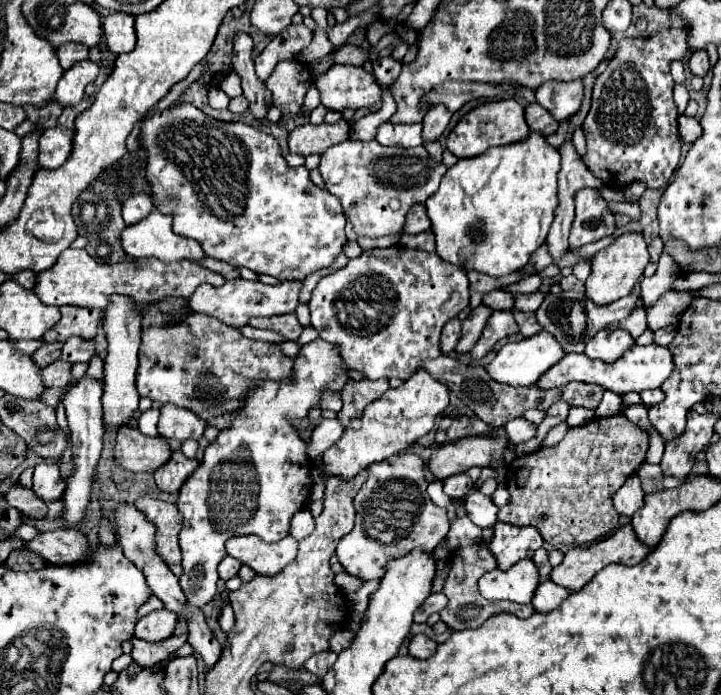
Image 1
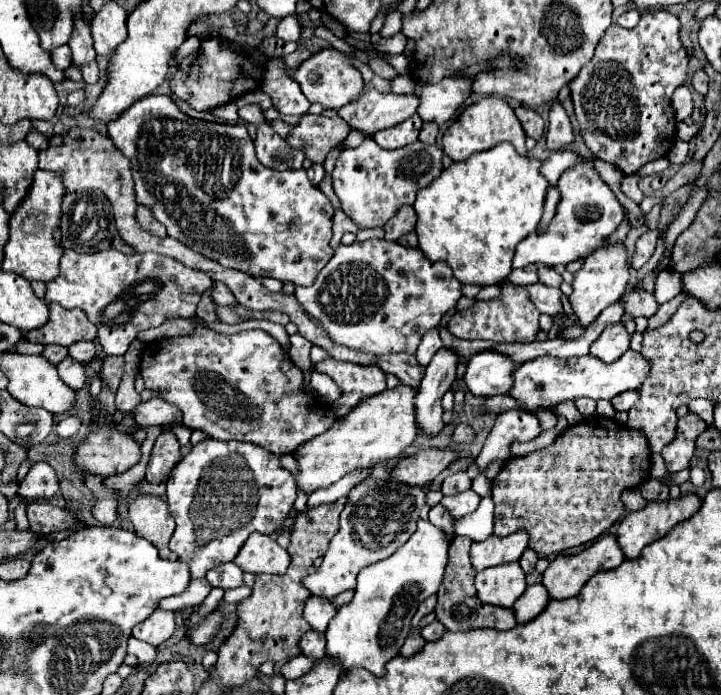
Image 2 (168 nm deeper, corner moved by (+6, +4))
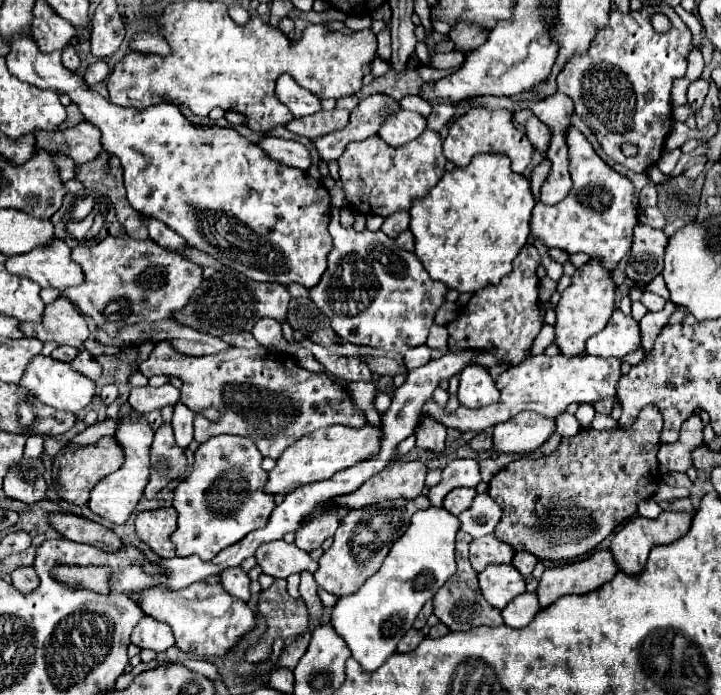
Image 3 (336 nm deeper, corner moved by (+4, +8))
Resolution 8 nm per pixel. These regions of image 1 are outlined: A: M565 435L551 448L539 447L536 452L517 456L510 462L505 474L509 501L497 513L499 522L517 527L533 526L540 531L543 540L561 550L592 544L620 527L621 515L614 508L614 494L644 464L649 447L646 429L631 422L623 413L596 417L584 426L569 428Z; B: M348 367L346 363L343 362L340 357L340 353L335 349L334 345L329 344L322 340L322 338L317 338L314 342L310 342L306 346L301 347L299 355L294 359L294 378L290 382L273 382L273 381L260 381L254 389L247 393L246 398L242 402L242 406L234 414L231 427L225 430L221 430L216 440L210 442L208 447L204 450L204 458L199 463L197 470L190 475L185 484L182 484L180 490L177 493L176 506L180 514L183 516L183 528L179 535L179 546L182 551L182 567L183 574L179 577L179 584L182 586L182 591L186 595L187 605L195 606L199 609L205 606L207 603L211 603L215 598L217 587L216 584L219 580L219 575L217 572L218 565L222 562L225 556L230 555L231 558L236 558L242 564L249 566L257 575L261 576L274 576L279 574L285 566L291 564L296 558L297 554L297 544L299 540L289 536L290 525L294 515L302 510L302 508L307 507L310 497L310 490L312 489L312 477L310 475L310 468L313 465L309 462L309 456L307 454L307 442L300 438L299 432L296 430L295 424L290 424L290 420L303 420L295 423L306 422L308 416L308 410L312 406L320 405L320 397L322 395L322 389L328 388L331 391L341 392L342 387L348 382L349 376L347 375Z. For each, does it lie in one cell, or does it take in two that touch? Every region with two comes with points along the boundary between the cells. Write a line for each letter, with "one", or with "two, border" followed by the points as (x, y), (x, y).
A: one
B: two, border (288, 535), (272, 542), (267, 542), (256, 534), (232, 536), (224, 545), (227, 554)

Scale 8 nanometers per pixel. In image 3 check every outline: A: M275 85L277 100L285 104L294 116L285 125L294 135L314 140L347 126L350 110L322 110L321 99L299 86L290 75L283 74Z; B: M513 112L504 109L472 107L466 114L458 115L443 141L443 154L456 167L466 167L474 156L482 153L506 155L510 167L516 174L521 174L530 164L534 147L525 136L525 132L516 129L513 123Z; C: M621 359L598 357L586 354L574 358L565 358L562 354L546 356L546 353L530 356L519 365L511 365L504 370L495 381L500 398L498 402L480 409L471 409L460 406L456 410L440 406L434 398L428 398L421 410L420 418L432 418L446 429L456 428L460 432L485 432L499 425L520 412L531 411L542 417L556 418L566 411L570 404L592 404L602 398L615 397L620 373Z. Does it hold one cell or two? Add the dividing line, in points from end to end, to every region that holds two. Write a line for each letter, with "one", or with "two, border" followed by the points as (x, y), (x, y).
A: two, border (321, 109), (310, 115), (294, 117)
B: one
C: one

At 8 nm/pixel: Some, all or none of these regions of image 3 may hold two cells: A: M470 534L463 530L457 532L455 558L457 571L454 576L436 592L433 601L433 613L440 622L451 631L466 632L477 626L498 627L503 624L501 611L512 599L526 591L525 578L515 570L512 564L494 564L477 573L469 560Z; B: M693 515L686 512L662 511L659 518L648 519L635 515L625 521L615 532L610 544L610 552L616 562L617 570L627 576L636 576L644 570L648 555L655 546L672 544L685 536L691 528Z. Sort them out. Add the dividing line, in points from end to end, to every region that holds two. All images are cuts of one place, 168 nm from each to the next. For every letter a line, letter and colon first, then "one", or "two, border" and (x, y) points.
A: two, border (478, 573), (476, 577), (481, 595), (494, 607), (501, 610)
B: one

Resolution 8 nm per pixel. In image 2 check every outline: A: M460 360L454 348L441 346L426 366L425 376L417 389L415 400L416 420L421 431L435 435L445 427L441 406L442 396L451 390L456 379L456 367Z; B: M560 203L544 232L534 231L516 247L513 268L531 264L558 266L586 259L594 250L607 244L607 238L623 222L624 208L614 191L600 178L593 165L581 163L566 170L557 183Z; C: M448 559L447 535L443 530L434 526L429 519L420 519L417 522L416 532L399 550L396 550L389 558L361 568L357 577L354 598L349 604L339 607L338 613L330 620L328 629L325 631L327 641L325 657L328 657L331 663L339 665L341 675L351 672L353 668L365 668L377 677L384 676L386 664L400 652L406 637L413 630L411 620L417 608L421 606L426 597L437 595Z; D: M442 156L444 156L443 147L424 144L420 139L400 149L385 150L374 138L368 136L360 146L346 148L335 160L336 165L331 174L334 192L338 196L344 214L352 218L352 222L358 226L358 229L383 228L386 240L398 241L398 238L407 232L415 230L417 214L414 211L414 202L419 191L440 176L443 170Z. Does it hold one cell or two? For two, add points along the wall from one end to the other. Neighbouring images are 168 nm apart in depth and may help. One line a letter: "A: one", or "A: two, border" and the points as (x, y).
A: one
B: one
C: one
D: two, border (412, 205), (403, 205), (383, 227)

